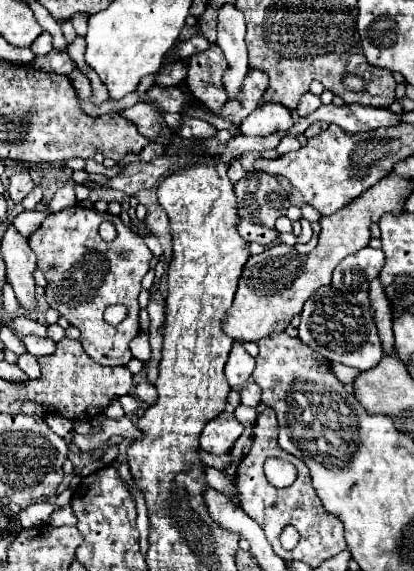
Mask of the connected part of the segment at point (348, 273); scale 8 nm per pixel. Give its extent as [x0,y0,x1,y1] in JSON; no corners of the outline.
[331,247,385,293]

